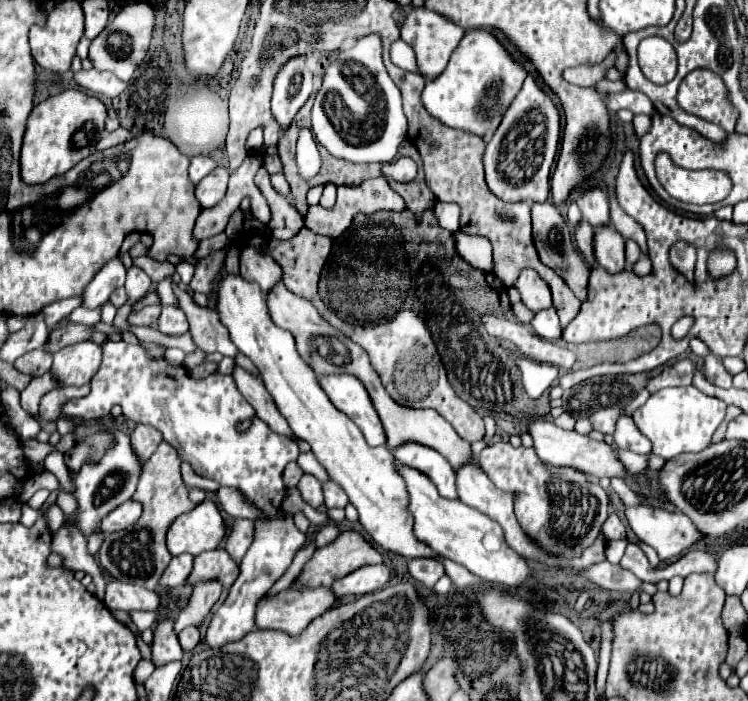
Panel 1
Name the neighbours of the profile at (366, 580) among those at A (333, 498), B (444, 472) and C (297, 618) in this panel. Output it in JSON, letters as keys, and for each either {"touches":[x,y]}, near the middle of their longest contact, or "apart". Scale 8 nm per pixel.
{"A":"apart","B":"apart","C":{"touches":[334,591]}}

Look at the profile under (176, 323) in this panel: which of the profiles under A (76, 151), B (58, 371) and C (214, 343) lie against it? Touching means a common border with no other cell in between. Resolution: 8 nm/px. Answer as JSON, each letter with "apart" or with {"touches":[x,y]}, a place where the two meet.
{"A":"apart","B":"apart","C":{"touches":[186,317]}}

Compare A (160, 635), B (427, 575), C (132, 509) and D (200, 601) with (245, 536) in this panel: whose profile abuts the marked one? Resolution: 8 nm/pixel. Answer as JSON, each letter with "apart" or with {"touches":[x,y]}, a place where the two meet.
{"A":"apart","B":"apart","C":"apart","D":"apart"}

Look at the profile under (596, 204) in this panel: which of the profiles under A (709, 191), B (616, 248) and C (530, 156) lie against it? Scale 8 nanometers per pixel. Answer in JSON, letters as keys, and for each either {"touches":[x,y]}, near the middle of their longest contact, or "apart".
{"A":"apart","B":{"touches":[601,224]},"C":"apart"}

